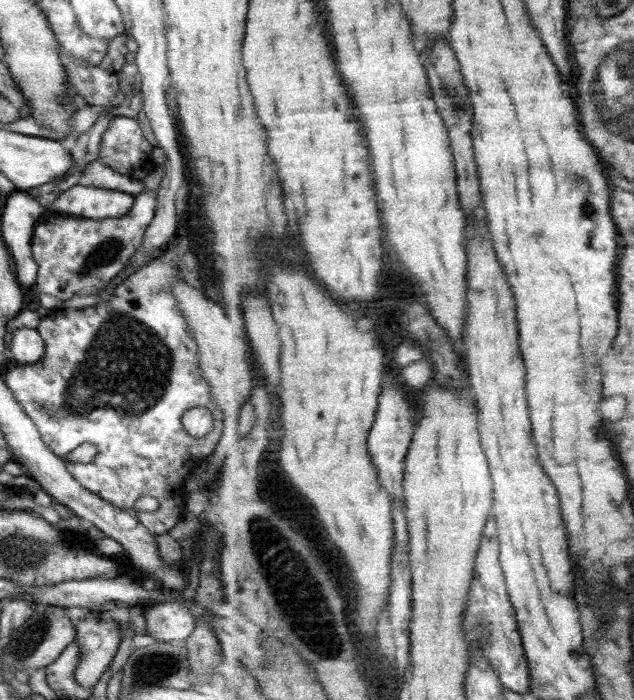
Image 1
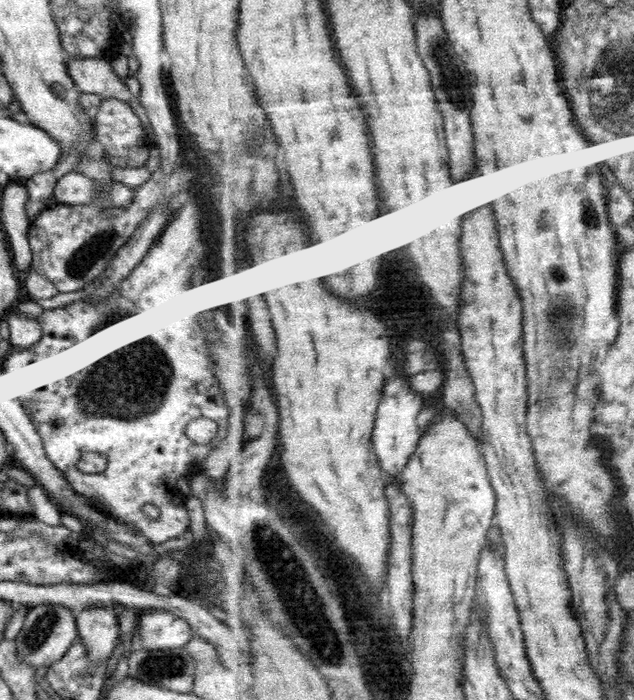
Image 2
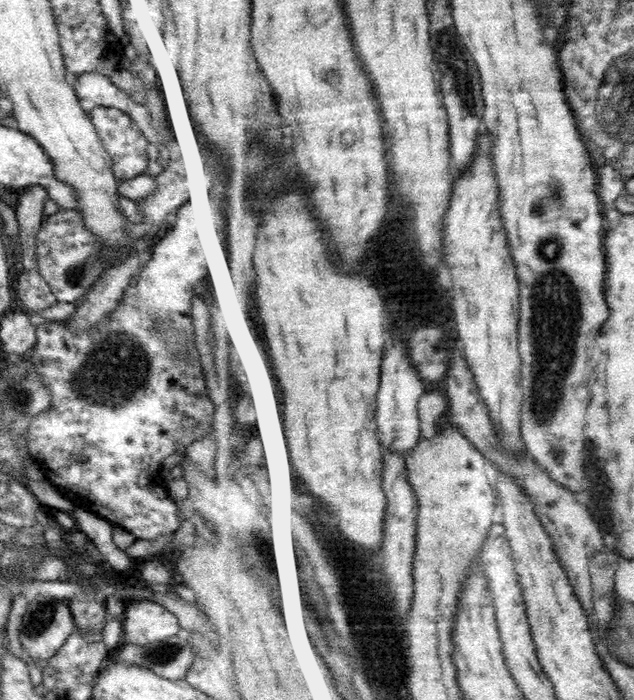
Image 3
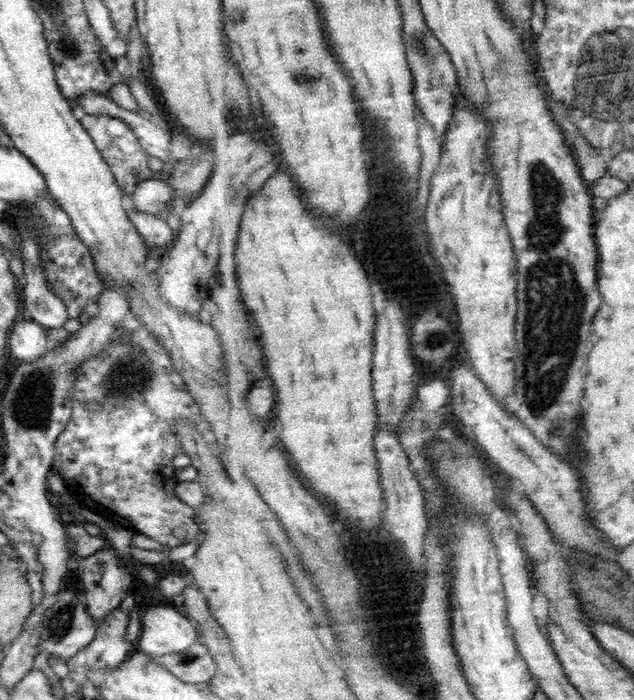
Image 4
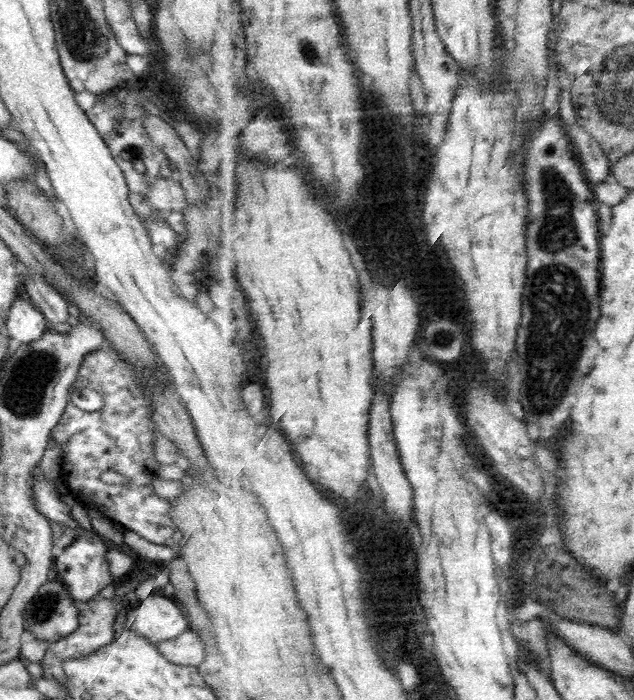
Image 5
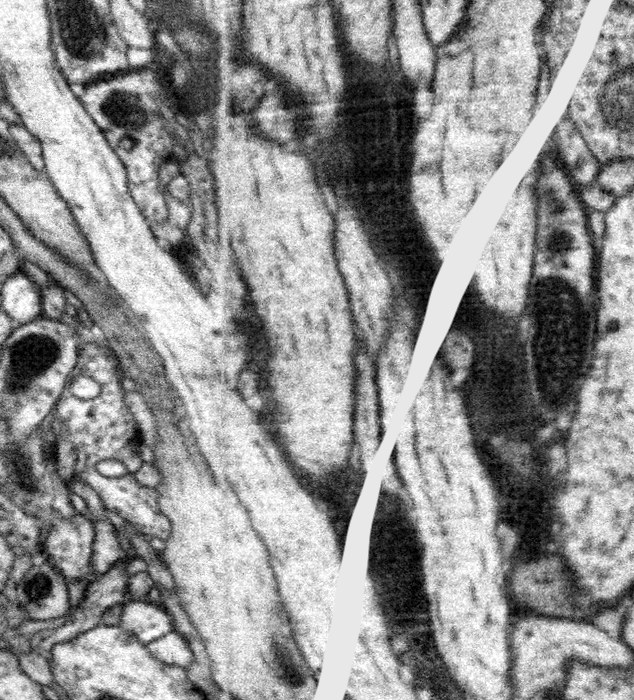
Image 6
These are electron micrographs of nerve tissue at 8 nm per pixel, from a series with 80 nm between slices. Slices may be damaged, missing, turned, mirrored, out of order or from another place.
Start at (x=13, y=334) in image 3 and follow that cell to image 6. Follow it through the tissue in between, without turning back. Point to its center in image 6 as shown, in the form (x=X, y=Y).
(x=20, y=300)

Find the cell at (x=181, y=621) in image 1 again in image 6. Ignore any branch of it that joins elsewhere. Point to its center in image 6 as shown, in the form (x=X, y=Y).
(x=148, y=622)

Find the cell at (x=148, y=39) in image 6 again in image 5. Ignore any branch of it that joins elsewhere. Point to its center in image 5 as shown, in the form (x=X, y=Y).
(x=117, y=12)

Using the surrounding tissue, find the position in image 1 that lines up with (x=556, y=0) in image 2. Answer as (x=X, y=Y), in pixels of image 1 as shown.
(x=557, y=2)

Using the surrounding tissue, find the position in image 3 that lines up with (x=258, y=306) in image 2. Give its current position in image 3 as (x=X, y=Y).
(x=259, y=295)

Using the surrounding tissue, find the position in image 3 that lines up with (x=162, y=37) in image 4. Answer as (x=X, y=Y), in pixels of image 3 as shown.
(x=187, y=29)

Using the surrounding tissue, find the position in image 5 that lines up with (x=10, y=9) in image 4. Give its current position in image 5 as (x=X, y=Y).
(x=24, y=0)

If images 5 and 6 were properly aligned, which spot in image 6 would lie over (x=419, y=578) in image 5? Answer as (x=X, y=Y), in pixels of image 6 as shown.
(x=431, y=589)

